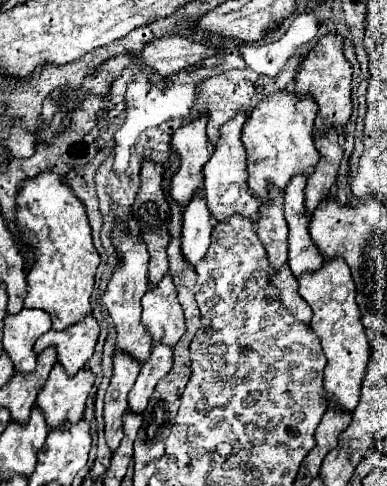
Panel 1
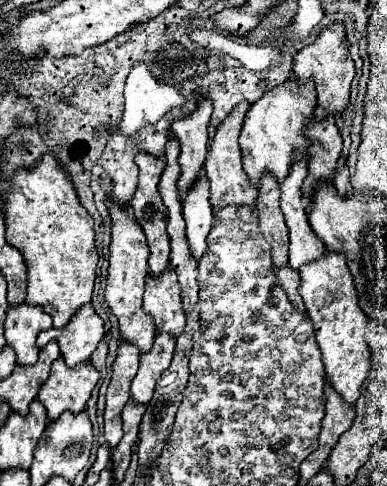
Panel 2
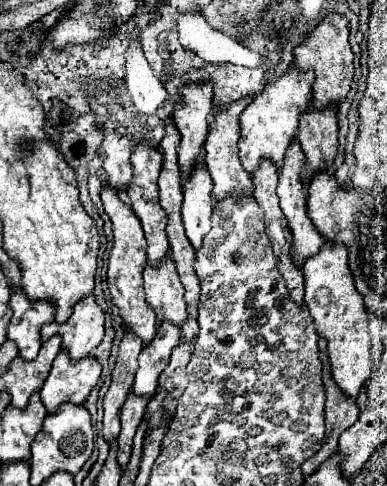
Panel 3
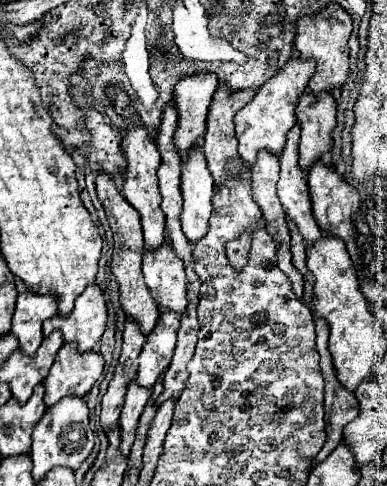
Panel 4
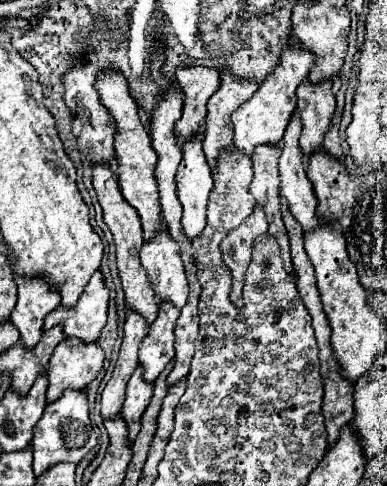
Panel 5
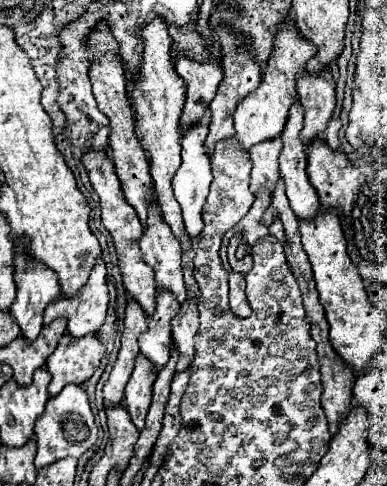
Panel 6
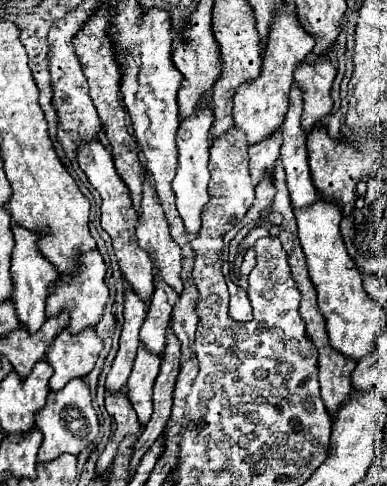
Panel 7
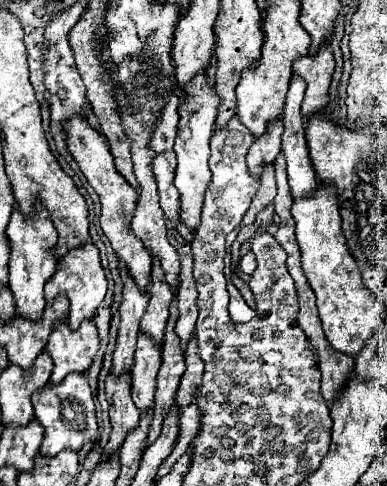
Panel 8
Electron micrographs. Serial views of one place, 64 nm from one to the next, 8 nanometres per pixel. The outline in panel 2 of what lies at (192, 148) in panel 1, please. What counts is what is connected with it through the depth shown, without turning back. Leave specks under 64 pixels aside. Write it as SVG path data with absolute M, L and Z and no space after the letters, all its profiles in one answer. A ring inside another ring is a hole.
M200 100L198 110L190 114L184 120L174 120L170 130L174 138L180 142L180 178L176 182L176 188L180 196L186 196L188 188L194 186L194 182L200 176L202 164L208 156L208 120L212 114L212 102Z

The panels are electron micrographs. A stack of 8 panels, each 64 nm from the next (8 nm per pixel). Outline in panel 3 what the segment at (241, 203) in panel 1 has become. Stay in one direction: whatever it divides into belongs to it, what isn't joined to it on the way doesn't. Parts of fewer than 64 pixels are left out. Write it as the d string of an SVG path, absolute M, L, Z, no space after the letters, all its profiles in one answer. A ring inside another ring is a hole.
M246 96L244 100L230 104L224 112L220 112L220 116L212 116L210 118L210 134L206 138L204 144L204 164L212 176L214 188L212 188L212 196L220 202L228 196L252 196L254 186L252 186L252 178L248 172L244 172L240 160L238 160L238 134L240 134L240 114L242 110L252 102L252 96Z

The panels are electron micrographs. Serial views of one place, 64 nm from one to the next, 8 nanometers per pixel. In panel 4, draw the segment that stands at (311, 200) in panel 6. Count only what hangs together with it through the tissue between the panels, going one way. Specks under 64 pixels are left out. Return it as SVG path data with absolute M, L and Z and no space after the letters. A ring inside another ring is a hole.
M294 126L288 132L286 148L280 156L280 180L278 180L278 198L286 216L298 226L298 232L304 238L304 246L318 242L324 232L312 218L312 204L308 194L308 182L304 172L298 166L298 136L300 128Z

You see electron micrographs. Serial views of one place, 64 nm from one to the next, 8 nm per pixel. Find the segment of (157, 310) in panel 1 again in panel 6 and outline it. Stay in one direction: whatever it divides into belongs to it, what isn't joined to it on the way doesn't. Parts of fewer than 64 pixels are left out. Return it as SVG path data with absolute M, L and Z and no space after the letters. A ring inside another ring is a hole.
M158 204L150 206L148 226L140 238L144 262L154 270L156 286L168 290L182 304L186 300L186 284L182 278L180 242L172 236L168 224L160 218Z

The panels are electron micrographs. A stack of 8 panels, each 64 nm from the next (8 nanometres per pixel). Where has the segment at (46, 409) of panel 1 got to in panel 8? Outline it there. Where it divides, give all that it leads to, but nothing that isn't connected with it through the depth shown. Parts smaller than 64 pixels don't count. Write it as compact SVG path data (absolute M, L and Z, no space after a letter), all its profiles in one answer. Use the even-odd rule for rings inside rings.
M84 322L78 330L70 330L66 324L56 324L46 352L54 360L52 384L60 384L68 374L84 374L92 366L92 360L100 348L100 338L94 322Z

